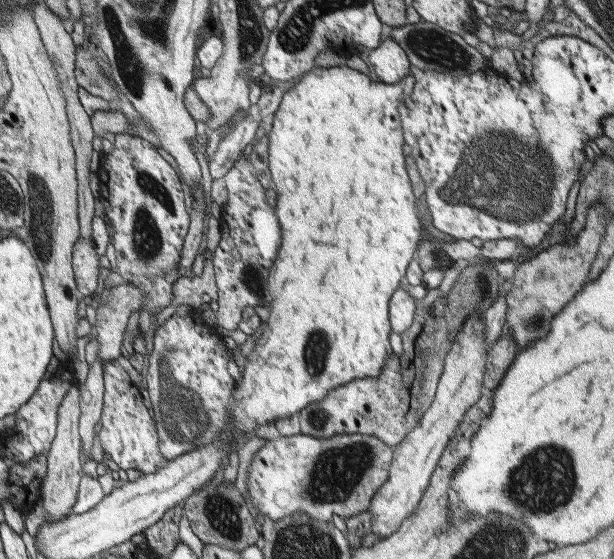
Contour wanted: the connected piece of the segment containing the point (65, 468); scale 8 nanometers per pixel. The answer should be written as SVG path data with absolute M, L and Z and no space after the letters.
M76 383L59 409L59 432L51 451L48 453L49 472L43 484L44 497L42 501L44 511L46 511L45 517L49 517L51 522L65 520L73 513L86 475L84 463L87 458L83 449L83 435L81 434L82 404L82 390L80 385Z

